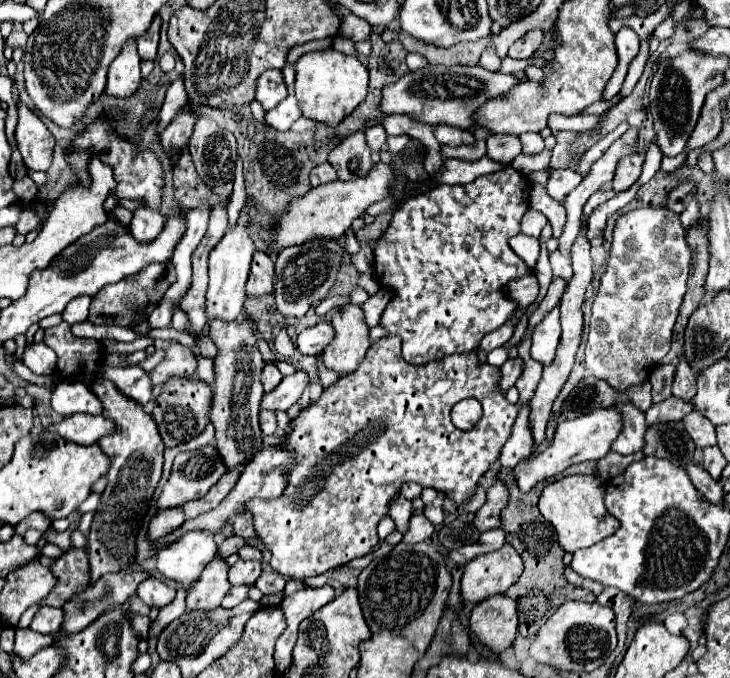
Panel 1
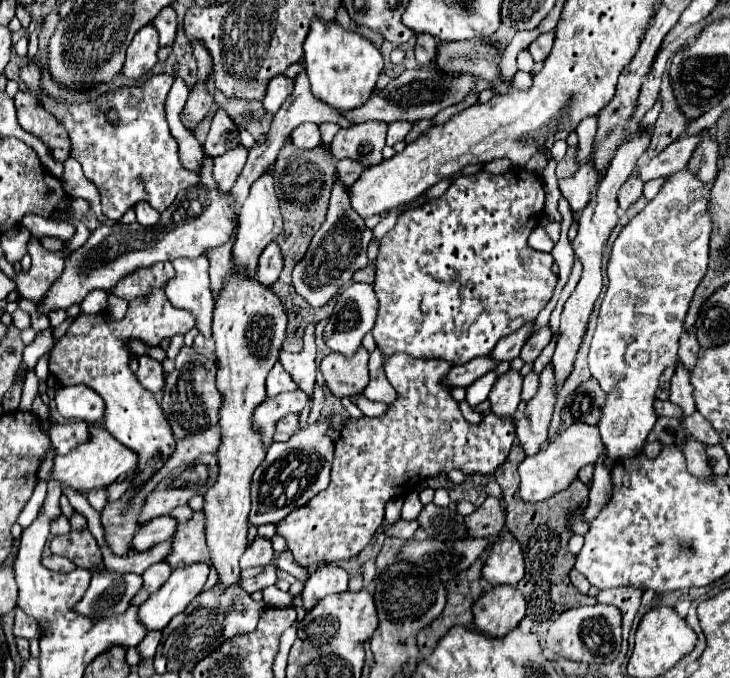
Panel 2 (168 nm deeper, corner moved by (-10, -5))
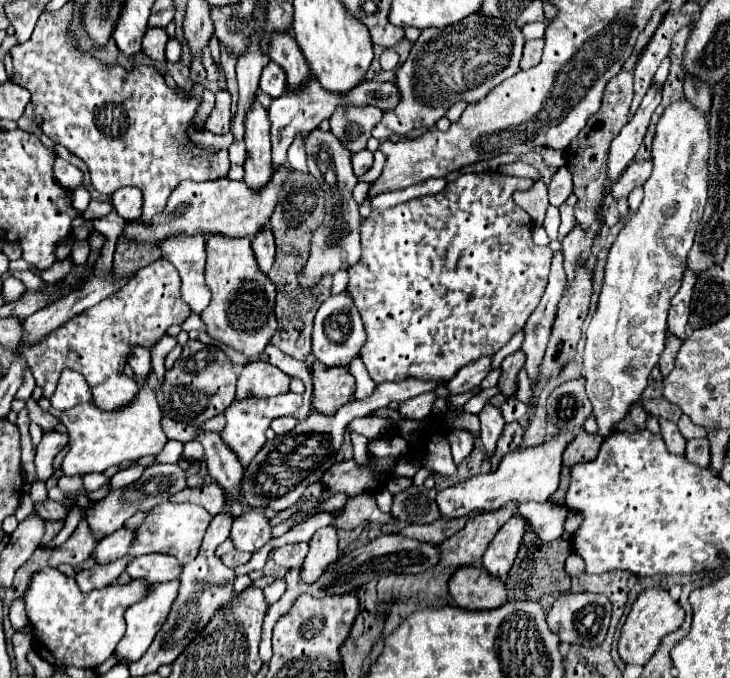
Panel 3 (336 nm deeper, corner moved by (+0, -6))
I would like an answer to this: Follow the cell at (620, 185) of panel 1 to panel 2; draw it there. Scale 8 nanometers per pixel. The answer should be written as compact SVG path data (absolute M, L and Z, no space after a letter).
M636 172L624 182L624 186L618 192L618 204L620 204L620 212L626 212L640 196L642 196L642 186L644 182L636 176Z

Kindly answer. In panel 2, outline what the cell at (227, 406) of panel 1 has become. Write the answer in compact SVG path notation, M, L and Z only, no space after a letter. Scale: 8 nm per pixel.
M234 268L218 294L212 338L216 342L216 362L218 362L218 388L222 390L224 404L220 414L222 444L218 448L220 472L214 486L206 492L206 538L212 554L212 566L218 570L220 584L232 584L240 578L238 560L248 542L248 512L250 512L250 482L256 466L260 466L266 456L266 448L252 430L250 418L254 406L266 398L266 376L278 360L280 346L286 338L288 316L282 308L280 298L262 286L254 276Z

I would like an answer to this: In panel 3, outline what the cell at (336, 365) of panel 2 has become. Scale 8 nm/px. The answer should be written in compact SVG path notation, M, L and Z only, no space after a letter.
M320 361L312 365L314 395L312 407L324 415L332 415L338 407L348 403L354 395L356 383L348 367L324 367Z

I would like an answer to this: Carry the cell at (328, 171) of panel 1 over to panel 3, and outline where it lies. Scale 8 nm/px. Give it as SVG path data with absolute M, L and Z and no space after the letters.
M364 149L364 151L360 151L360 153L354 153L354 155L352 155L354 175L356 175L356 177L362 177L362 175L372 167L372 161L374 161L374 157L372 157L372 153L370 153L368 149Z

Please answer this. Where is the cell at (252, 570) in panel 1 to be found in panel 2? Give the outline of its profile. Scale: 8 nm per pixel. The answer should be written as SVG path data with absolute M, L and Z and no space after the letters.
M256 536L252 544L246 548L246 552L240 558L240 568L250 568L250 566L266 566L270 562L270 556L274 556L272 542L268 538Z

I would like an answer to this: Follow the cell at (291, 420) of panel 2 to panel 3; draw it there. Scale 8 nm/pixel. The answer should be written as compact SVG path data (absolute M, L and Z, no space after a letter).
M278 417L278 419L272 421L270 429L274 429L276 435L284 435L284 433L292 431L292 427L296 427L296 423L298 423L298 421L296 421L294 417Z

